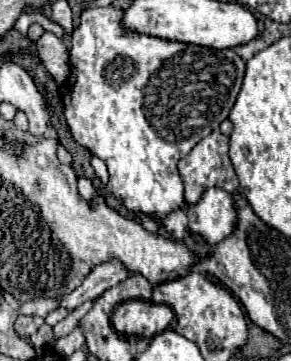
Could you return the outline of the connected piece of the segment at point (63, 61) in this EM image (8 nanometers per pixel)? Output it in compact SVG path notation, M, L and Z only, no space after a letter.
M45 31L37 41L38 56L44 67L58 84L62 84L70 72L70 62L66 54L66 42Z

